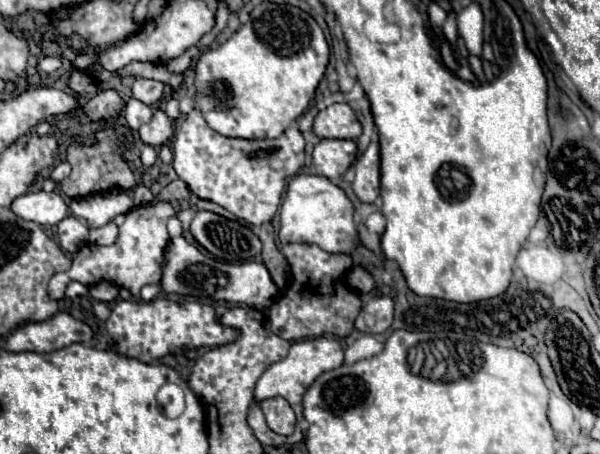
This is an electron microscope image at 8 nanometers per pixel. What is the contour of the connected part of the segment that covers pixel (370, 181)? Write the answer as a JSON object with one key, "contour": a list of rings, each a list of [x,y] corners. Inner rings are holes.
{"contour":[[[369,143],[365,153],[355,163],[353,191],[363,203],[377,203],[379,199],[379,143]]]}

